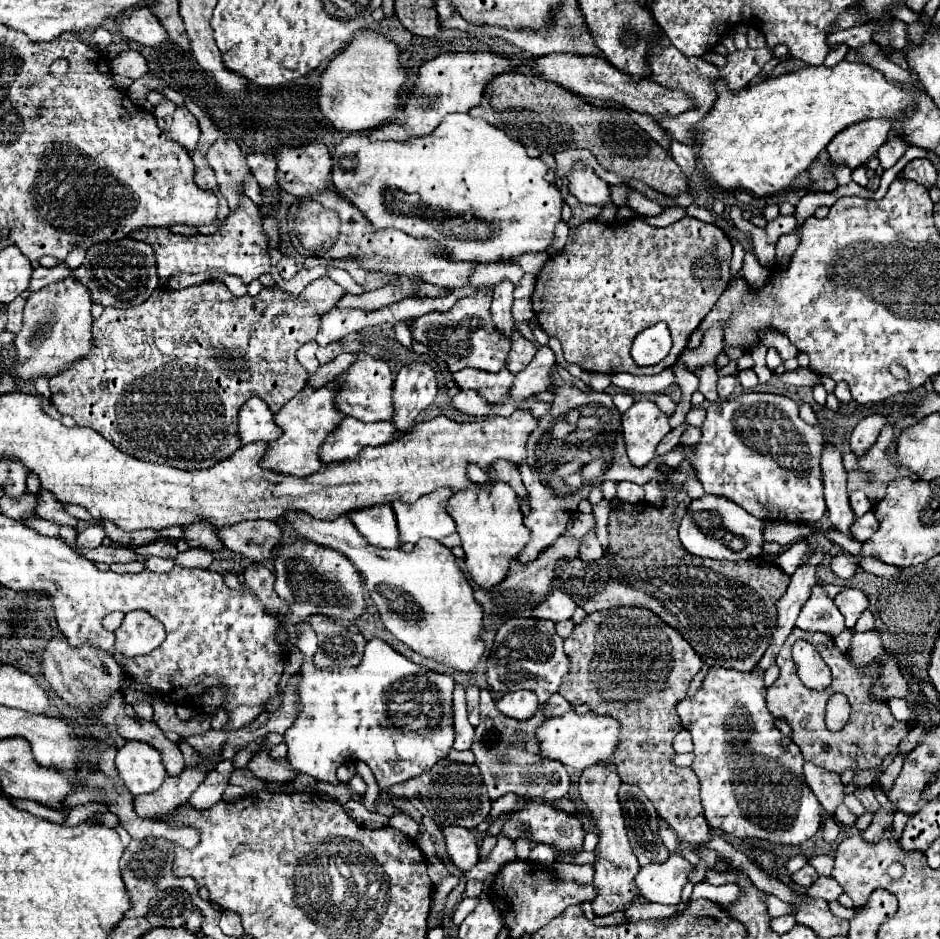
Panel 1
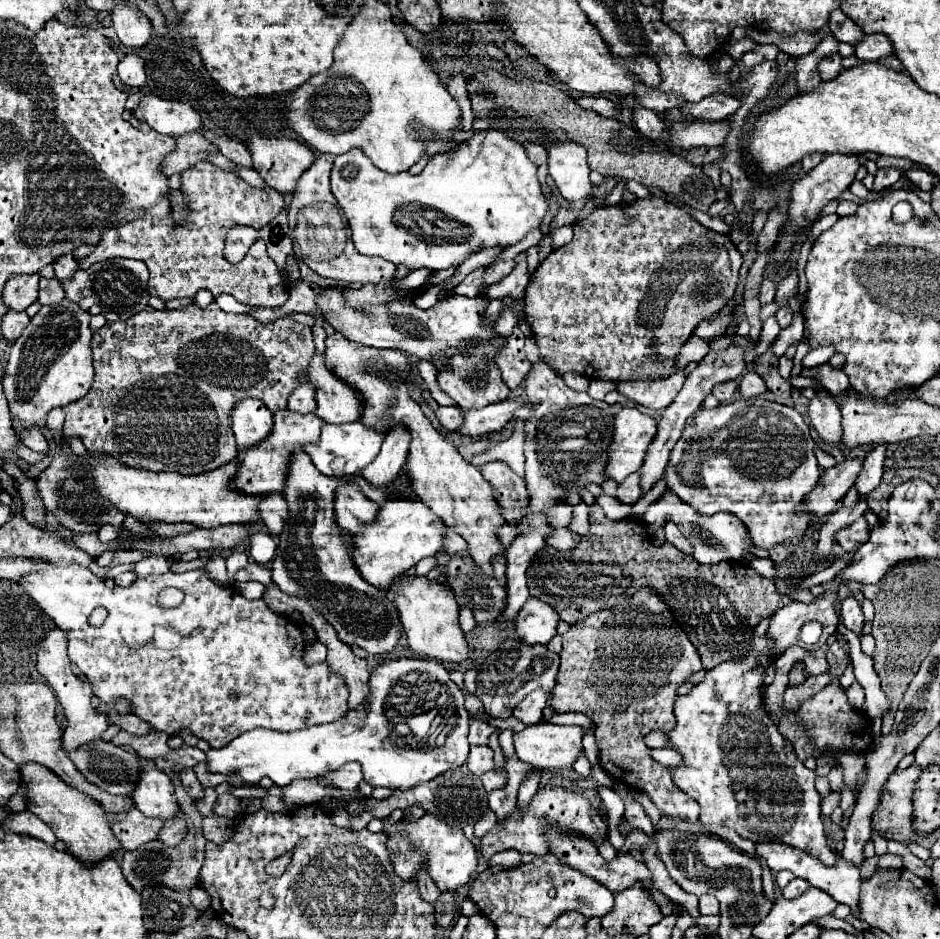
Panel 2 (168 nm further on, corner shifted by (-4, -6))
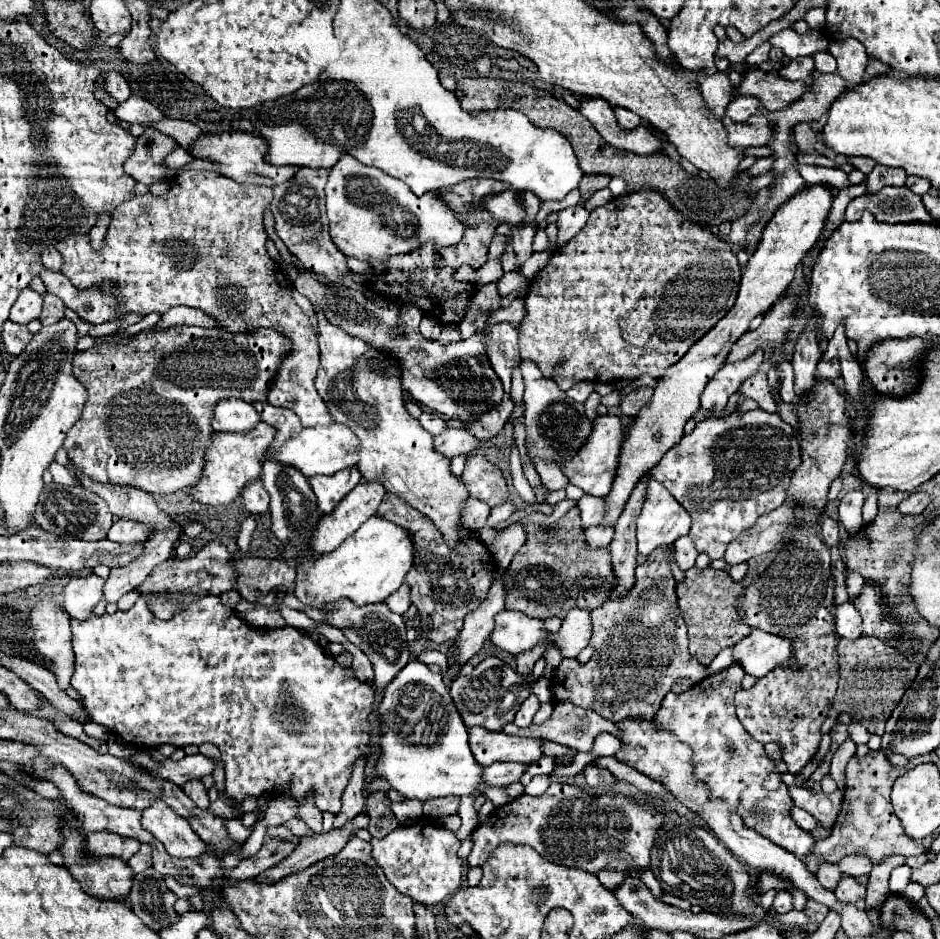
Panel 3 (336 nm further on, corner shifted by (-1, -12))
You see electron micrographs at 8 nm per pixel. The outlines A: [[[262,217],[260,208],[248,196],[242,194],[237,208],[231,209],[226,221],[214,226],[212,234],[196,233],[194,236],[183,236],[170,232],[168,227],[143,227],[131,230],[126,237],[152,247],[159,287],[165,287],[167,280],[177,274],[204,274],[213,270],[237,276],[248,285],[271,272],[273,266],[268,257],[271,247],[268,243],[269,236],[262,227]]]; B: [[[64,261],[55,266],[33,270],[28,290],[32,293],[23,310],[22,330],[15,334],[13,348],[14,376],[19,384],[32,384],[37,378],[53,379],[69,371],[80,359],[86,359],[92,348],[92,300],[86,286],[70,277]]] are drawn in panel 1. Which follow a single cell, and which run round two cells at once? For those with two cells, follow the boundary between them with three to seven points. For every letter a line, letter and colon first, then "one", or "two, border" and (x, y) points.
A: one
B: two, border (69, 276), (50, 283), (32, 293)

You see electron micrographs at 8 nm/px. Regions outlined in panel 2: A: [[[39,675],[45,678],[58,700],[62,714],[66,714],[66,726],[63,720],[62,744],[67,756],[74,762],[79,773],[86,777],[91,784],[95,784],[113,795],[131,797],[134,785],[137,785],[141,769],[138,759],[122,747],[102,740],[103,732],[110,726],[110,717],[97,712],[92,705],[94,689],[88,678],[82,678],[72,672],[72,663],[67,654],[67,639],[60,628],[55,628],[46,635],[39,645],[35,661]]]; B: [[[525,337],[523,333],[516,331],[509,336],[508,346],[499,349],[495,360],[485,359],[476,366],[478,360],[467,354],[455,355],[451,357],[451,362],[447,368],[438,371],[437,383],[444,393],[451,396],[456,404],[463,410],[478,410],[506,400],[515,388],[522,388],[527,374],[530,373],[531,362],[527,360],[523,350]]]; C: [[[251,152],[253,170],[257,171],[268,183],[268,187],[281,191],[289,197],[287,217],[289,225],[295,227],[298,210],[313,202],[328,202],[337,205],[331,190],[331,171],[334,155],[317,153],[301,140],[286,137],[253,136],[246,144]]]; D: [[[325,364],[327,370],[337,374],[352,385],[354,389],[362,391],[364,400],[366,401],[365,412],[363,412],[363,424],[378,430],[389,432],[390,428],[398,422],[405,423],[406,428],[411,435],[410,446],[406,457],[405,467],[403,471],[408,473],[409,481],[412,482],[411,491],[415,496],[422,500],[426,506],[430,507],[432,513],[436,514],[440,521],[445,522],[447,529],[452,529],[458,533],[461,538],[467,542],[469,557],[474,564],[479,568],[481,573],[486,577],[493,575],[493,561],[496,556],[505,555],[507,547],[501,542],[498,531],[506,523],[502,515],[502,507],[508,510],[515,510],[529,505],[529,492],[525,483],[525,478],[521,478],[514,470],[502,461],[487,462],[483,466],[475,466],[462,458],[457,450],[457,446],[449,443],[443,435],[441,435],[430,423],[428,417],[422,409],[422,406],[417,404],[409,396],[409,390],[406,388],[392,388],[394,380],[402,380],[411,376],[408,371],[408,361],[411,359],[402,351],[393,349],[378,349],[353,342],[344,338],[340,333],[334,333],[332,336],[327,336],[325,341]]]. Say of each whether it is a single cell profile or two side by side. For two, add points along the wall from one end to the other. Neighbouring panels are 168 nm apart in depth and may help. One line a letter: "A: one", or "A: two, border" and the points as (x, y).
A: two, border (101, 739), (98, 738), (87, 742), (67, 753)
B: two, border (494, 361), (494, 364), (499, 369), (502, 380), (511, 389)
C: two, border (318, 154), (314, 158), (313, 164), (298, 178), (294, 191), (289, 197)
D: two, border (480, 467), (481, 475), (492, 486), (493, 497), (501, 507)

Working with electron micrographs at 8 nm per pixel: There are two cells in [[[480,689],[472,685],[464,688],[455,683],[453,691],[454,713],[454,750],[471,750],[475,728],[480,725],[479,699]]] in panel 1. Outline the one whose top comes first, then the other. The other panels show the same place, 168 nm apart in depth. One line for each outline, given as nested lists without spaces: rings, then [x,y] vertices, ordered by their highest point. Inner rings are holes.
[[[455,683],[453,691],[453,713],[454,713],[454,750],[471,750],[473,747],[473,736],[475,728],[468,723],[466,689],[461,684]]]
[[[472,685],[466,689],[465,697],[467,701],[467,715],[468,723],[471,724],[473,728],[480,725],[480,713],[479,713],[479,699],[480,699],[480,689],[478,686]]]

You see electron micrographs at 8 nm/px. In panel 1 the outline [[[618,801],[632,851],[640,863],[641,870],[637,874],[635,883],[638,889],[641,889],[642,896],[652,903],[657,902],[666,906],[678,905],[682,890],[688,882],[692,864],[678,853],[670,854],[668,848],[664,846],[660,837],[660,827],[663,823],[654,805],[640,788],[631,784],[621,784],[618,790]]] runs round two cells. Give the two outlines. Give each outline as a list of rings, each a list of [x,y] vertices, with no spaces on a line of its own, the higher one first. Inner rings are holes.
[[[623,783],[618,790],[618,801],[631,848],[640,867],[666,862],[671,854],[660,837],[663,823],[646,794],[635,785]]]
[[[672,853],[666,862],[641,867],[635,883],[649,902],[678,905],[691,868],[692,864],[688,860],[678,853]]]

